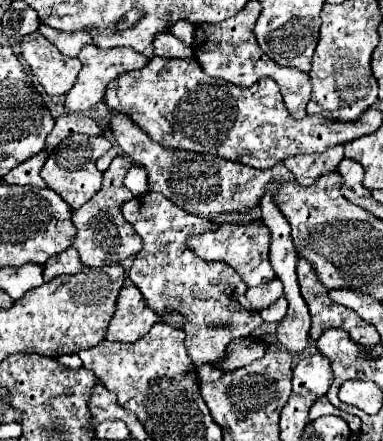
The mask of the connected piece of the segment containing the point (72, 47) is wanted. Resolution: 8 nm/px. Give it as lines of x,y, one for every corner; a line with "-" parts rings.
40,24
40,34
44,34
44,38
52,40
60,52
64,52
66,56
78,56
80,48
90,44
90,36
86,32
74,32
74,34
68,34
68,32
62,32
62,30
56,30
56,28
48,28
44,24

